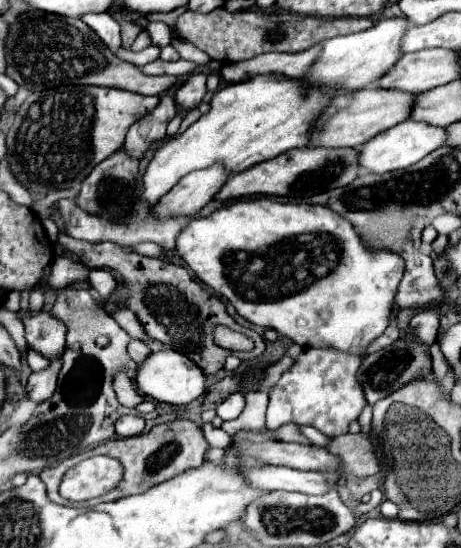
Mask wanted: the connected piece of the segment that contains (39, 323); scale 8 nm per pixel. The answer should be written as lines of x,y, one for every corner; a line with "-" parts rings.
44,310
38,314
22,314
22,320
26,326
28,348
40,352
48,360
62,356
66,326
60,320

